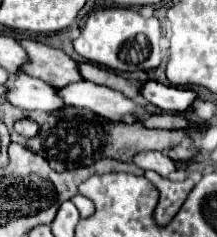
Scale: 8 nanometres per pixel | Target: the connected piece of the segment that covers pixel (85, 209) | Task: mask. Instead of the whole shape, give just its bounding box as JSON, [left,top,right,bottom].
[72,195,94,219]

